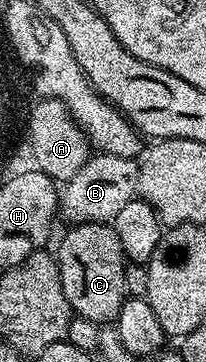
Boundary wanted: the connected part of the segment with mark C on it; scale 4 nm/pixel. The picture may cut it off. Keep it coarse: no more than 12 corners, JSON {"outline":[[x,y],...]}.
{"outline":[[81,221],[59,245],[75,317],[106,326],[127,302],[114,224]]}

